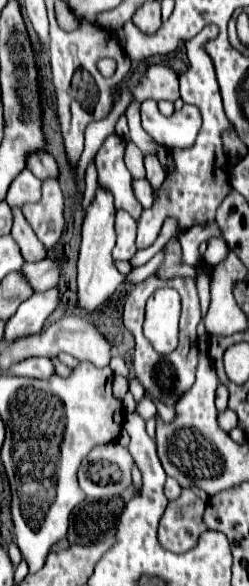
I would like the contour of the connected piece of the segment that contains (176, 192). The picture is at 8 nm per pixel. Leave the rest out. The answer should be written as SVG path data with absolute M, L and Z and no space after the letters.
M207 25L197 37L193 37L185 47L187 47L187 57L189 57L189 69L185 75L181 75L181 99L185 103L191 103L199 107L203 125L197 135L197 141L191 149L175 149L175 173L171 173L163 187L159 189L159 199L151 209L145 209L139 223L137 223L137 249L147 249L153 245L153 241L159 235L159 229L165 221L165 217L175 217L181 225L181 229L189 229L193 225L205 225L211 219L215 219L215 211L221 205L223 197L231 191L229 185L229 161L227 155L223 153L221 145L221 131L229 129L229 119L223 113L223 103L221 103L221 93L217 85L217 75L215 75L215 65L209 53L205 53L205 45L209 39L217 37L217 25Z

